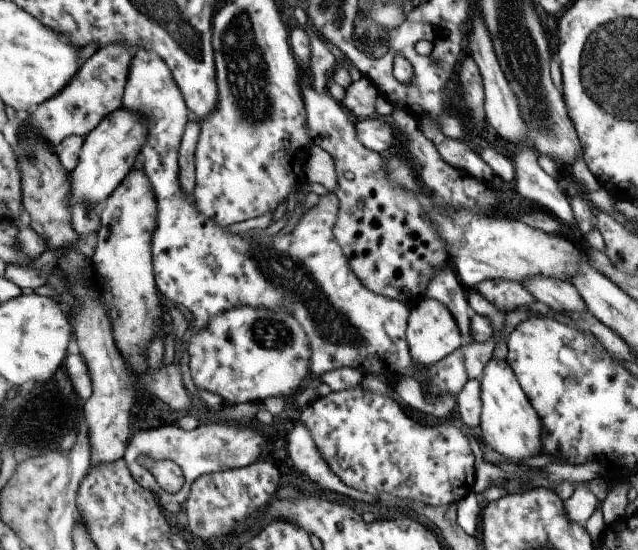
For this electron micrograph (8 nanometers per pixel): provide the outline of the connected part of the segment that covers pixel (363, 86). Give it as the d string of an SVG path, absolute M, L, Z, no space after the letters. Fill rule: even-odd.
M361 76L357 81L346 87L342 100L338 102L346 111L350 111L353 117L360 120L376 116L374 100L377 96L378 93L372 83Z

